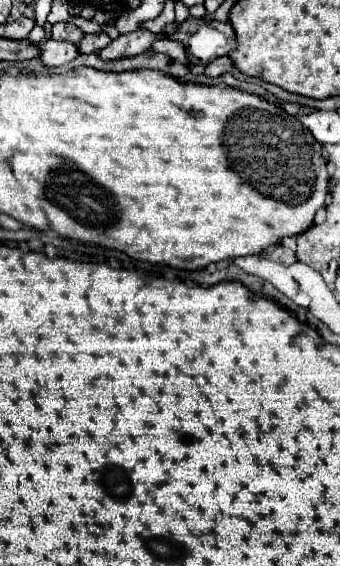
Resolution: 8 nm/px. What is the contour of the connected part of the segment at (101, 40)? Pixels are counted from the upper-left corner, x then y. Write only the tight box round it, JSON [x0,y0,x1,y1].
[79,31,111,53]

